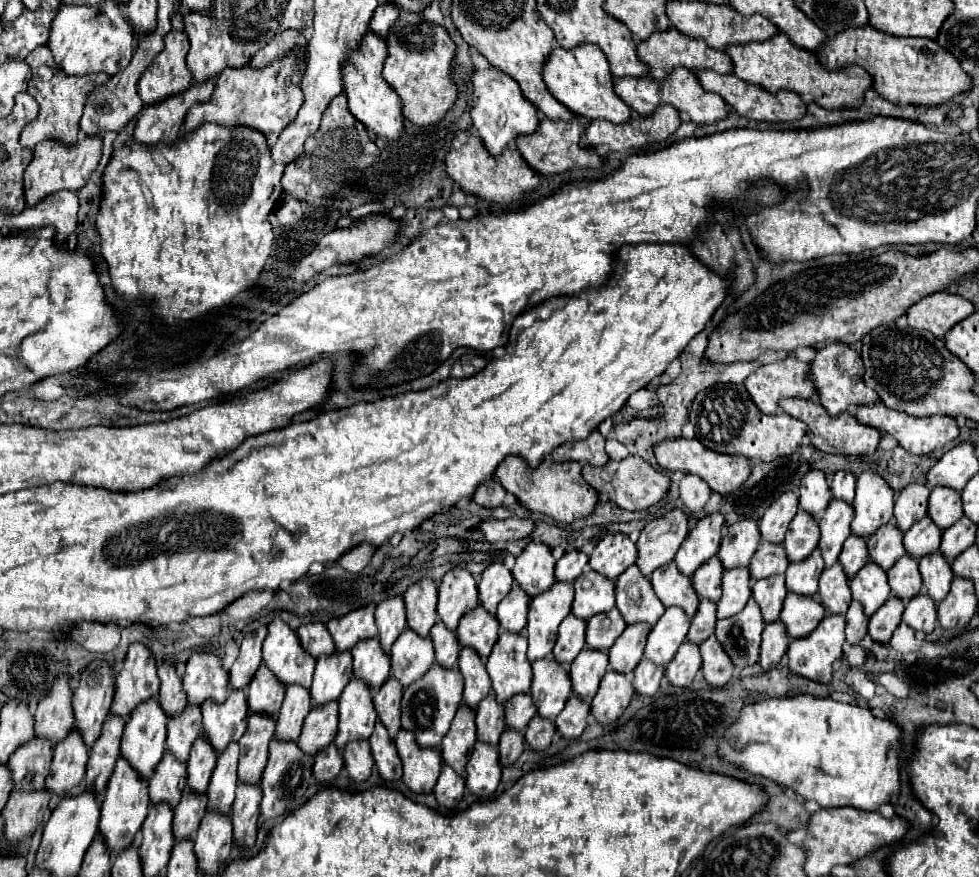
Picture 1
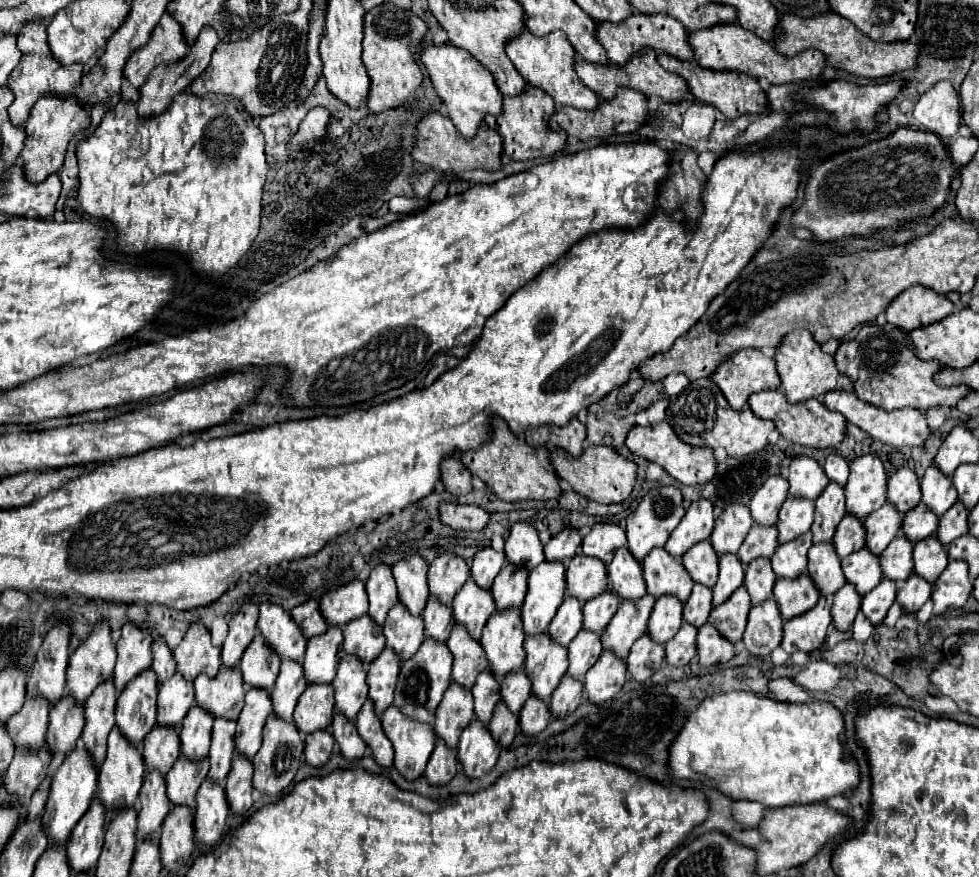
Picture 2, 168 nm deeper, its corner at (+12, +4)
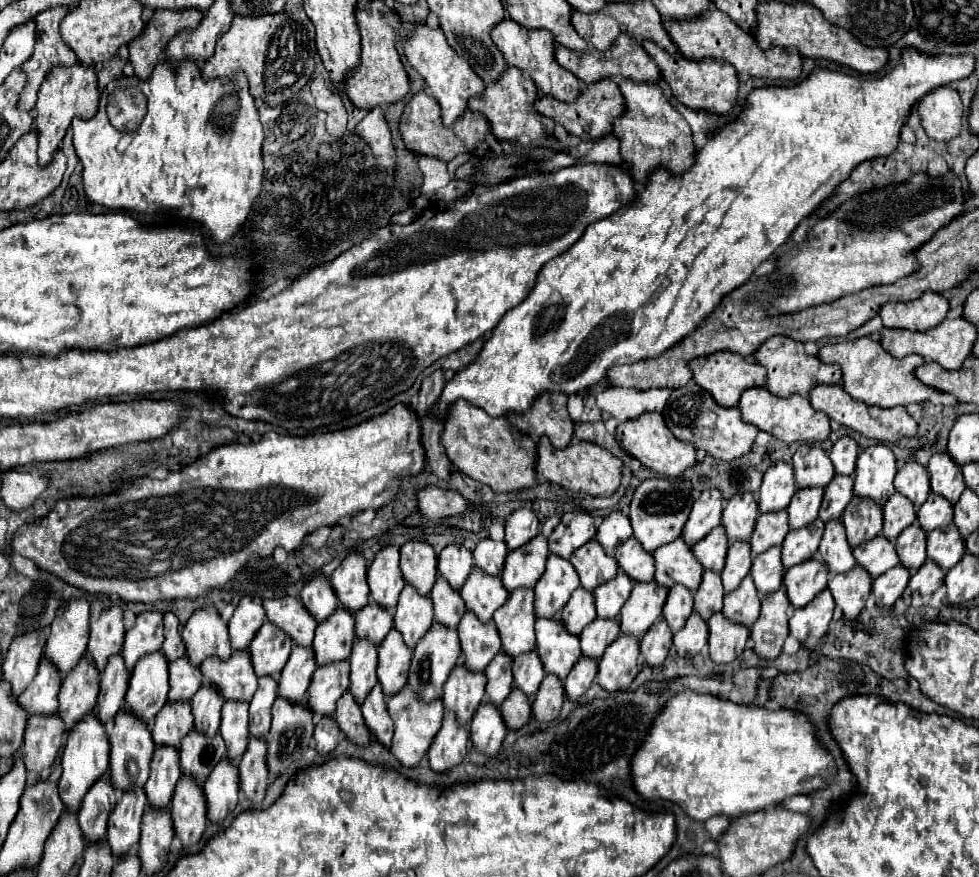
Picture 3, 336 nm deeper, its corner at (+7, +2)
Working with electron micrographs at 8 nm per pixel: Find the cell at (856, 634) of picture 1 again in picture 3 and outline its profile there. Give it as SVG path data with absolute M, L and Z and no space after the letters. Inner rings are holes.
M855 564L847 574L829 578L829 590L843 616L853 620L865 608L865 600L871 594L871 576L867 576L867 572Z

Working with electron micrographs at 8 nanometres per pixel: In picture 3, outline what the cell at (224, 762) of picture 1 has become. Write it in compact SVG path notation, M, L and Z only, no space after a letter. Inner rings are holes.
M225 702L221 712L221 736L227 744L227 756L239 758L249 740L249 728L247 728L247 708L249 702Z

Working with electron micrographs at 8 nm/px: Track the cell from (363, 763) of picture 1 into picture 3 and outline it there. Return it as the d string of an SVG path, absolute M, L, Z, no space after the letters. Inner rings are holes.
M349 690L337 702L335 720L339 722L343 734L347 736L347 740L351 744L367 746L371 742L371 732L367 730L367 724L365 724L363 716L361 716L361 708L359 708L359 704L355 702L355 698L353 698L353 694Z

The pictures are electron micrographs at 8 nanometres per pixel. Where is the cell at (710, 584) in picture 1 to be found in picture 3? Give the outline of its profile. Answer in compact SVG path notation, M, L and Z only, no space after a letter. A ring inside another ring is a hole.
M717 526L715 530L711 530L711 534L707 534L701 542L697 542L691 550L705 570L713 570L721 574L725 566L727 548L729 548L727 534L723 534L723 526Z

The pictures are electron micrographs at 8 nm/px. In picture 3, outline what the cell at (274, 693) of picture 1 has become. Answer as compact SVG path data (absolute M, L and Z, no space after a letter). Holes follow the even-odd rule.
M265 622L249 646L255 674L277 676L287 664L291 648L293 648L291 638L287 638L287 634L283 634L283 630L275 628L271 622Z

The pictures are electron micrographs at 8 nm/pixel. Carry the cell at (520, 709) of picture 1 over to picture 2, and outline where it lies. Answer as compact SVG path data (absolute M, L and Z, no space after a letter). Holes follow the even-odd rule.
M512 672L502 680L500 696L510 708L510 712L518 714L524 706L524 702L530 698L530 680L526 680L524 672Z

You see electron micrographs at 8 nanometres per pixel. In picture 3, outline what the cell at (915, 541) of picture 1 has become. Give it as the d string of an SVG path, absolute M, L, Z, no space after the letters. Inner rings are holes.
M931 492L927 502L917 512L917 522L925 532L949 526L953 522L953 504L947 502L941 494Z

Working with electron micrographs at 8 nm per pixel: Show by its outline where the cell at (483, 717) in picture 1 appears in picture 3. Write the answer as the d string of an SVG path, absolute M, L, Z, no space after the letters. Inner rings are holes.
M503 650L489 662L485 676L487 676L487 698L491 704L499 706L511 692L513 674L511 674L511 658L503 654Z

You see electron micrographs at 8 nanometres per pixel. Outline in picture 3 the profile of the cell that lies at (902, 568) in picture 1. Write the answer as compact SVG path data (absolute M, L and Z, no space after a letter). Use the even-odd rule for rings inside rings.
M915 522L915 524L907 526L895 540L895 548L901 558L901 564L905 568L909 568L911 572L921 568L921 564L927 560L925 538L927 538L925 530Z

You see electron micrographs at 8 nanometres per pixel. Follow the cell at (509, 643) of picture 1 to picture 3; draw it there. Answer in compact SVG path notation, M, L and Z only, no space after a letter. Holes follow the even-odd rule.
M513 590L507 602L493 614L503 650L509 656L525 654L535 648L535 594L531 590Z

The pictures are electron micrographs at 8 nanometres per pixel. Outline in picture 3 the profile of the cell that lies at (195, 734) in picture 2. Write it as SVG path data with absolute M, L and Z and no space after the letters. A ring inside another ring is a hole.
M203 684L195 698L191 698L191 708L195 716L195 728L207 736L215 736L219 732L219 720L221 720L221 706L225 698L215 690L215 686Z

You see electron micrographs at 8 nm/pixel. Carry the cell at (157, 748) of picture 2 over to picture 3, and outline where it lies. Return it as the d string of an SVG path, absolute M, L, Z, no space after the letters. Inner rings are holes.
M169 702L163 710L159 710L151 732L155 744L179 746L181 738L191 730L193 730L193 714L189 702Z

